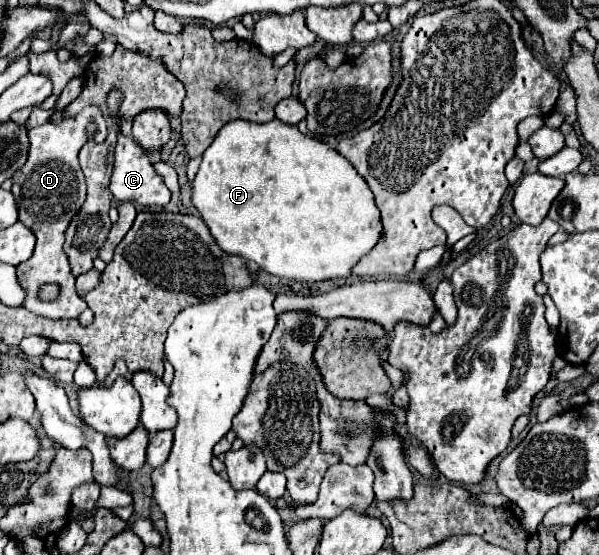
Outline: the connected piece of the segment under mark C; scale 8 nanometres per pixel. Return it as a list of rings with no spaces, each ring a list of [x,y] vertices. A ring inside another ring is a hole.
[[[121,131],[117,133],[117,145],[113,149],[113,173],[111,173],[109,191],[117,203],[131,201],[141,207],[151,207],[151,205],[163,207],[171,201],[171,191],[165,187],[163,179],[155,173],[147,153],[131,137],[125,137]]]

